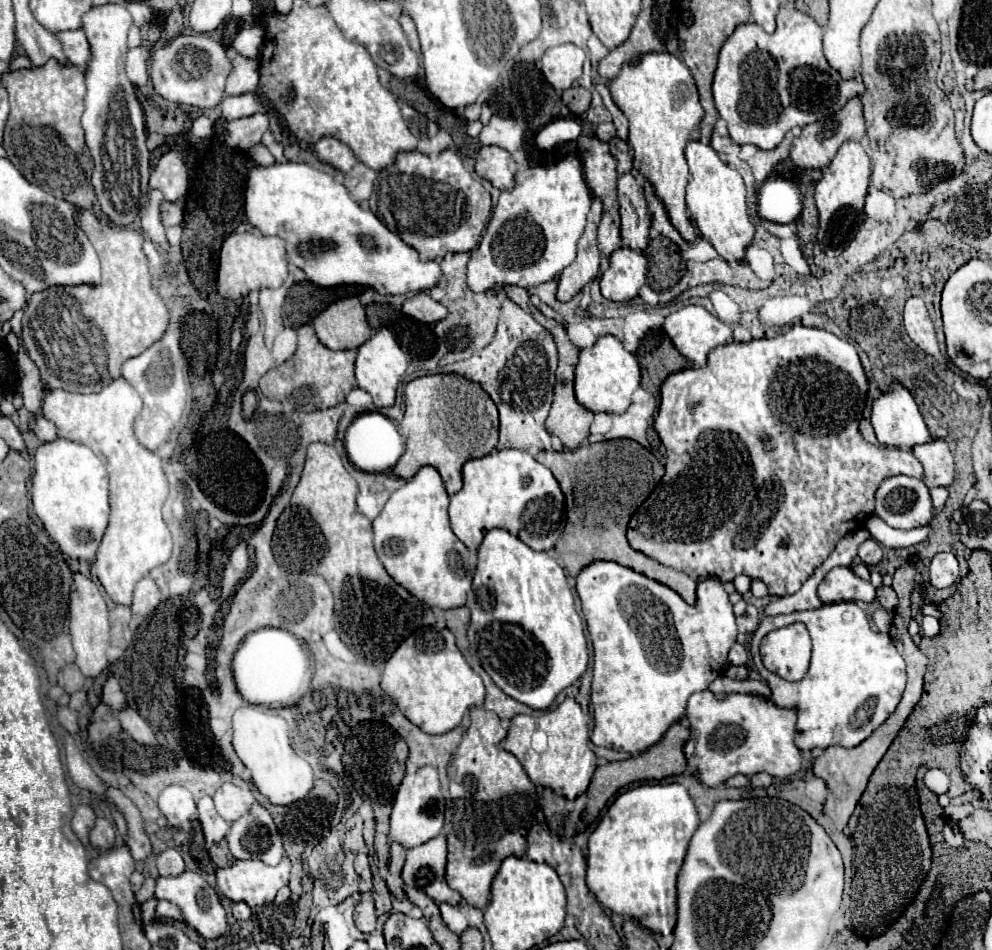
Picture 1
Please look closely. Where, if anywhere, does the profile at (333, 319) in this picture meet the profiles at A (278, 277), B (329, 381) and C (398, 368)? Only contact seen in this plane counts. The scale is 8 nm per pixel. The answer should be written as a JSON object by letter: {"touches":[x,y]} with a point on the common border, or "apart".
{"A":"apart","B":{"touches":[326,345]},"C":{"touches":[365,340]}}

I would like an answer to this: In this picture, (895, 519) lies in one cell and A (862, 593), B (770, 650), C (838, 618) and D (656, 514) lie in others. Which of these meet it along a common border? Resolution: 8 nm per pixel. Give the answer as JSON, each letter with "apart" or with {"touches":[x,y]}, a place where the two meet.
{"A":"apart","B":"apart","C":"apart","D":{"touches":[886,479]}}

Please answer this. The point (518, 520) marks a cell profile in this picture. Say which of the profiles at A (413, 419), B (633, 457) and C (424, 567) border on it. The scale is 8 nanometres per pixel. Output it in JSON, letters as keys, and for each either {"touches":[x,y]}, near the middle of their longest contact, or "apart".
{"A":{"touches":[462,469]},"B":{"touches":[555,479]},"C":{"touches":[451,527]}}

